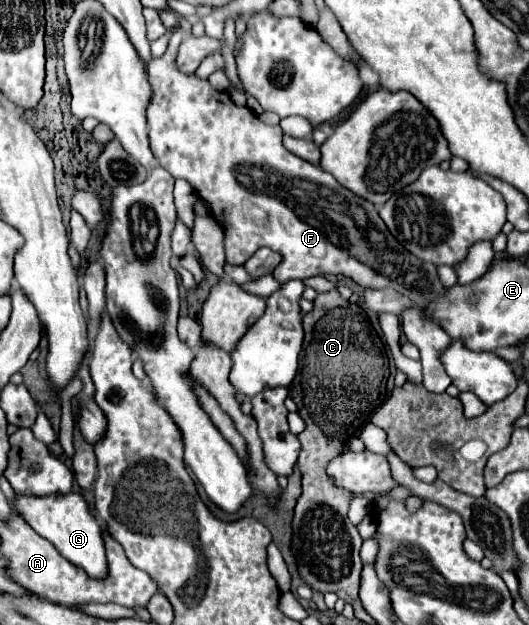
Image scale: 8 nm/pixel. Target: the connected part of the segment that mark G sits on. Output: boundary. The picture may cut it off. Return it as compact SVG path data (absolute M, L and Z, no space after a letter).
M69 493L67 497L17 497L17 509L35 533L53 543L55 549L71 561L71 565L81 567L91 579L107 577L107 557L99 523L89 513L87 503L79 493Z

